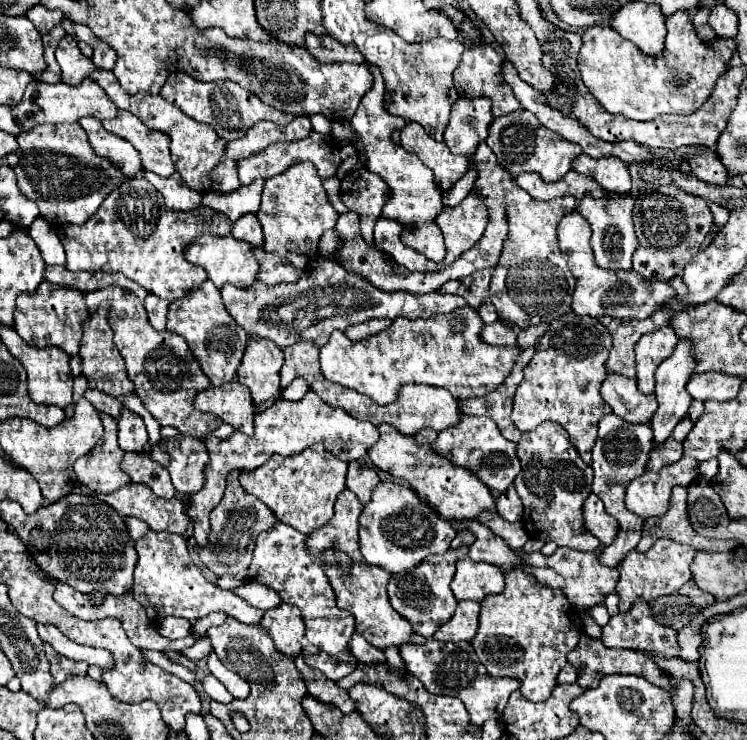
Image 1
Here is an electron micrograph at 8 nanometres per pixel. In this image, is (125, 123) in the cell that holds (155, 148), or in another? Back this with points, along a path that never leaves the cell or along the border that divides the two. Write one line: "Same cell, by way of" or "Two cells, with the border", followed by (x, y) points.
Same cell, by way of (146, 144)

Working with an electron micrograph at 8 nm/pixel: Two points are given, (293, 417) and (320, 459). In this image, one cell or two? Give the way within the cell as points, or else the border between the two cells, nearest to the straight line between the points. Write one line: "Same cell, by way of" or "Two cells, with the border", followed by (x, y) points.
Two cells, with the border (240, 472), (254, 471), (256, 468), (264, 465), (273, 455), (296, 455), (305, 449), (318, 445), (321, 445), (329, 453), (346, 461), (348, 464)

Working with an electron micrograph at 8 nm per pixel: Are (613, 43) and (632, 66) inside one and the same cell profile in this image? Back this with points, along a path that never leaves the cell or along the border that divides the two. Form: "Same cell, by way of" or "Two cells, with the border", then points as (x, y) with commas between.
Same cell, by way of (620, 59)

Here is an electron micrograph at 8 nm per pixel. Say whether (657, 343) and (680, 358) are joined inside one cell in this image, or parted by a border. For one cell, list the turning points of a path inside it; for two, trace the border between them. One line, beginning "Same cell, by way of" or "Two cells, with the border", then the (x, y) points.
Two cells, with the border (654, 393), (655, 371), (667, 357), (671, 356), (680, 339)

